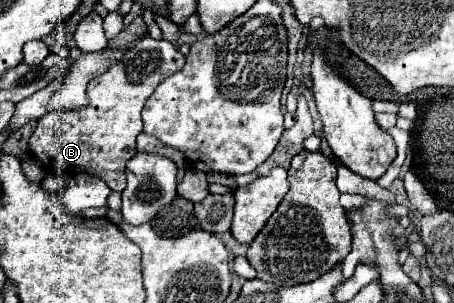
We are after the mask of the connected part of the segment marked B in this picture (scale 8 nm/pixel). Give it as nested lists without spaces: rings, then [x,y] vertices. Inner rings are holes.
[[[150,35],[140,39],[130,51],[124,53],[122,61],[114,63],[106,73],[94,77],[88,83],[88,97],[90,105],[82,111],[68,111],[68,113],[48,113],[38,121],[36,131],[30,137],[30,149],[36,155],[36,159],[46,167],[50,173],[58,175],[76,175],[76,173],[92,173],[102,177],[112,191],[122,191],[126,185],[126,163],[136,153],[136,137],[142,131],[142,117],[140,111],[146,103],[146,99],[154,93],[160,81],[170,77],[172,73],[180,71],[184,67],[184,55],[166,39],[156,41]]]

